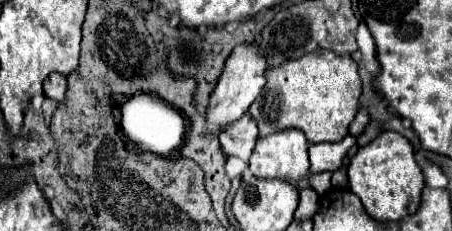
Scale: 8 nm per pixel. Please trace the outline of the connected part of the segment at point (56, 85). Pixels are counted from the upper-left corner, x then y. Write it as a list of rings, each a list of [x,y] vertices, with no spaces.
[[[53,72],[53,74],[43,82],[43,90],[45,90],[45,96],[47,96],[47,98],[53,98],[53,100],[61,102],[63,96],[65,96],[65,90],[67,90],[67,80],[65,80],[65,76]]]

